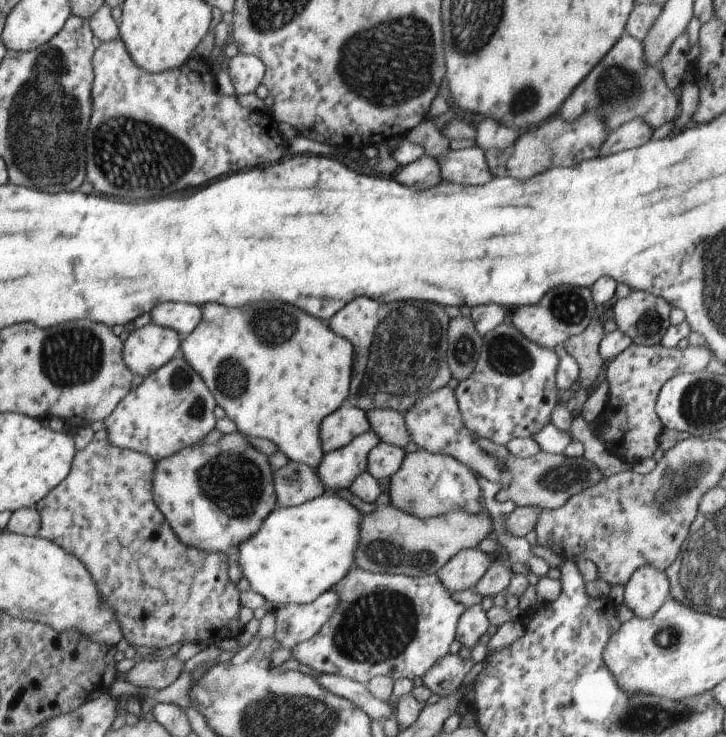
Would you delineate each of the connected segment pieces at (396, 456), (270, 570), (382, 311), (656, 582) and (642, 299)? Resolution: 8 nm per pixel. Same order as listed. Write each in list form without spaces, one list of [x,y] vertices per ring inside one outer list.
[[[380,442],[368,454],[367,472],[378,481],[392,479],[400,469],[405,454],[404,450],[396,446]]]
[[[326,492],[301,506],[280,507],[278,504],[266,516],[258,533],[249,537],[237,547],[238,567],[243,578],[248,579],[250,591],[264,597],[272,606],[289,603],[303,604],[313,602],[324,592],[331,591],[354,566],[355,554],[359,538],[359,526],[362,513],[350,502]]]
[[[364,296],[346,304],[338,314],[334,314],[330,326],[337,336],[348,340],[353,347],[353,372],[346,403],[364,412],[384,408],[396,410],[404,415],[419,402],[419,399],[448,386],[453,378],[447,362],[448,324],[450,316],[446,314],[446,310],[432,302],[378,304]]]
[[[650,565],[638,568],[630,581],[625,585],[624,602],[636,617],[648,619],[662,608],[662,606],[669,600],[671,593],[669,592],[669,581],[664,571],[655,570]]]
[[[632,290],[627,298],[618,299],[614,304],[612,312],[618,329],[626,334],[634,345],[659,345],[667,334],[669,324],[669,316],[672,306],[664,300],[664,298],[655,296],[653,293],[645,291]]]

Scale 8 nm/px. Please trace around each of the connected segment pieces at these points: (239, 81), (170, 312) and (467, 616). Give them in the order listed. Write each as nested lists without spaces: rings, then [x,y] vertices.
[[[236,54],[228,62],[230,79],[237,95],[254,93],[262,85],[265,76],[265,65],[255,55]]]
[[[158,304],[151,311],[152,322],[156,325],[173,329],[185,338],[191,334],[202,321],[202,306],[194,304]]]
[[[476,604],[466,609],[459,619],[455,640],[472,648],[478,642],[483,642],[488,628],[490,628],[490,624],[487,612],[484,611],[481,604]]]

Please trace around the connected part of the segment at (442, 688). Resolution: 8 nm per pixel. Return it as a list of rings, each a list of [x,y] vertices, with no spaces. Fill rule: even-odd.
[[[449,653],[446,657],[440,658],[431,670],[428,670],[423,677],[424,685],[433,694],[438,694],[440,697],[449,696],[462,686],[462,681],[474,665],[472,659],[466,660],[458,654]]]

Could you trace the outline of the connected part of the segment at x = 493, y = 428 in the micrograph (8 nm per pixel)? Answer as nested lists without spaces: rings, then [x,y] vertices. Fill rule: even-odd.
[[[503,323],[495,330],[488,332],[488,334],[483,337],[483,348],[474,373],[471,373],[467,380],[461,381],[456,390],[453,391],[466,429],[470,434],[473,432],[474,434],[478,434],[479,438],[488,438],[488,440],[492,441],[495,445],[505,446],[507,446],[513,439],[532,437],[534,434],[540,433],[543,430],[543,427],[551,423],[551,417],[555,407],[561,404],[558,400],[559,389],[555,384],[560,362],[561,358],[558,356],[556,350],[550,349],[549,347],[542,347],[531,342],[525,335],[522,335],[518,330],[516,330],[513,324]]]

